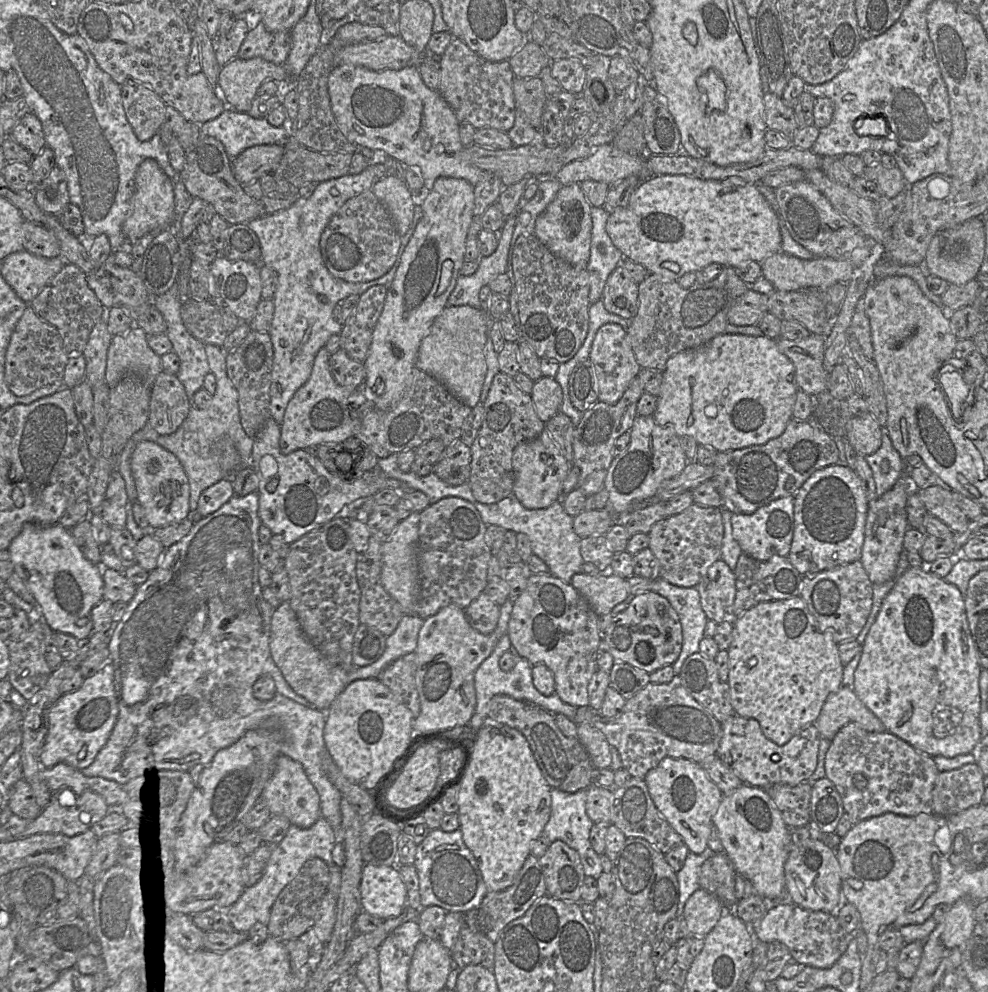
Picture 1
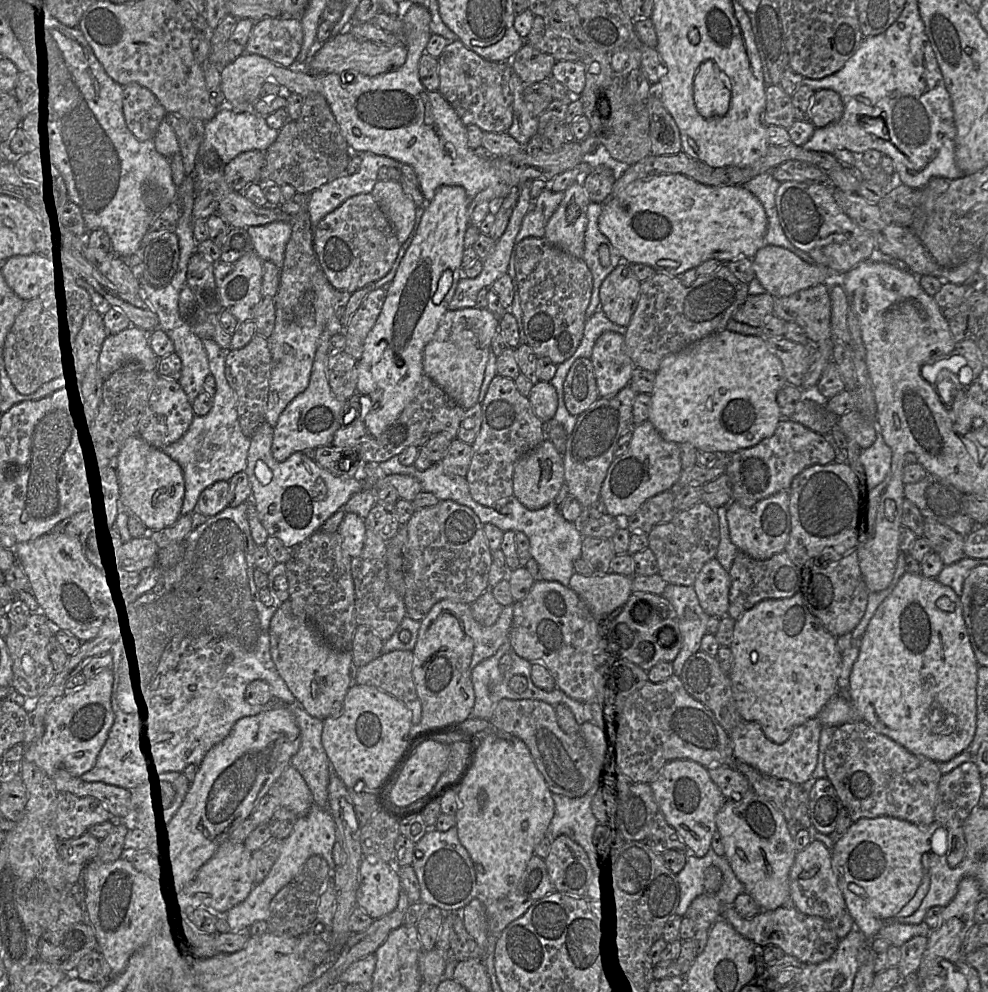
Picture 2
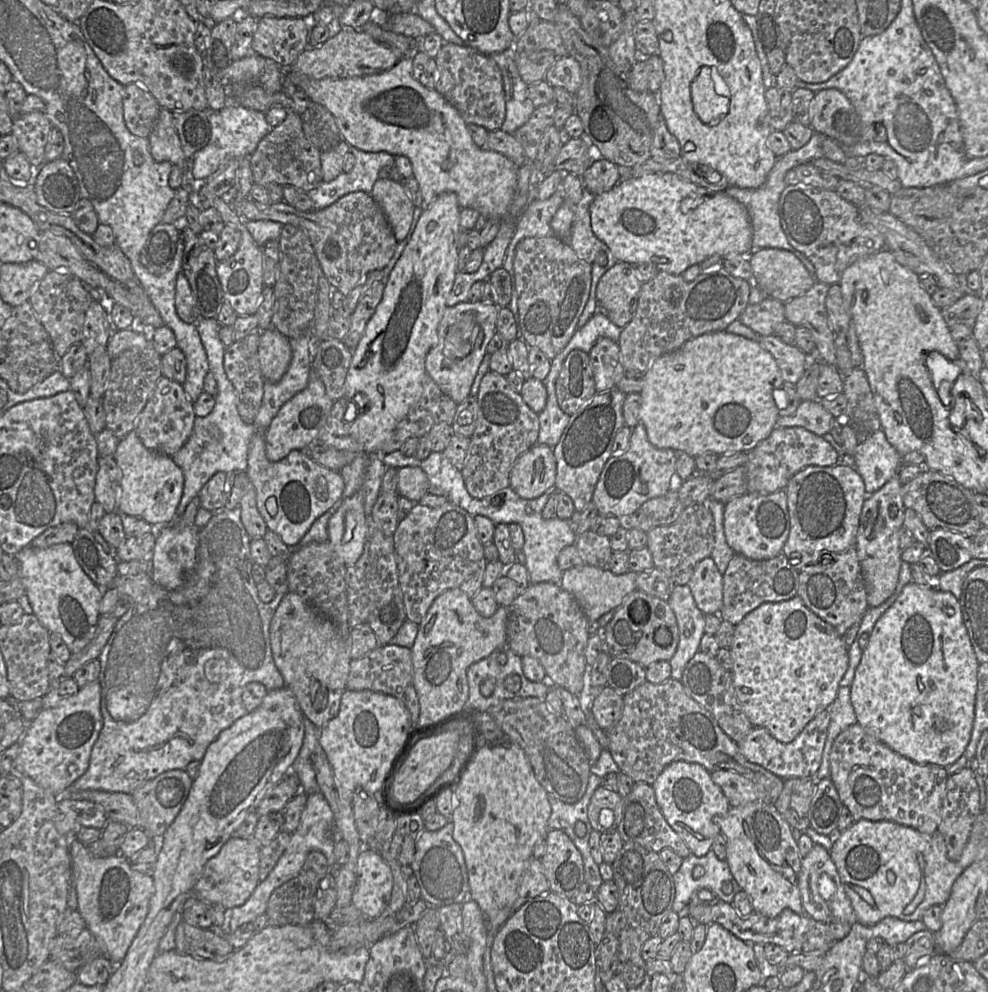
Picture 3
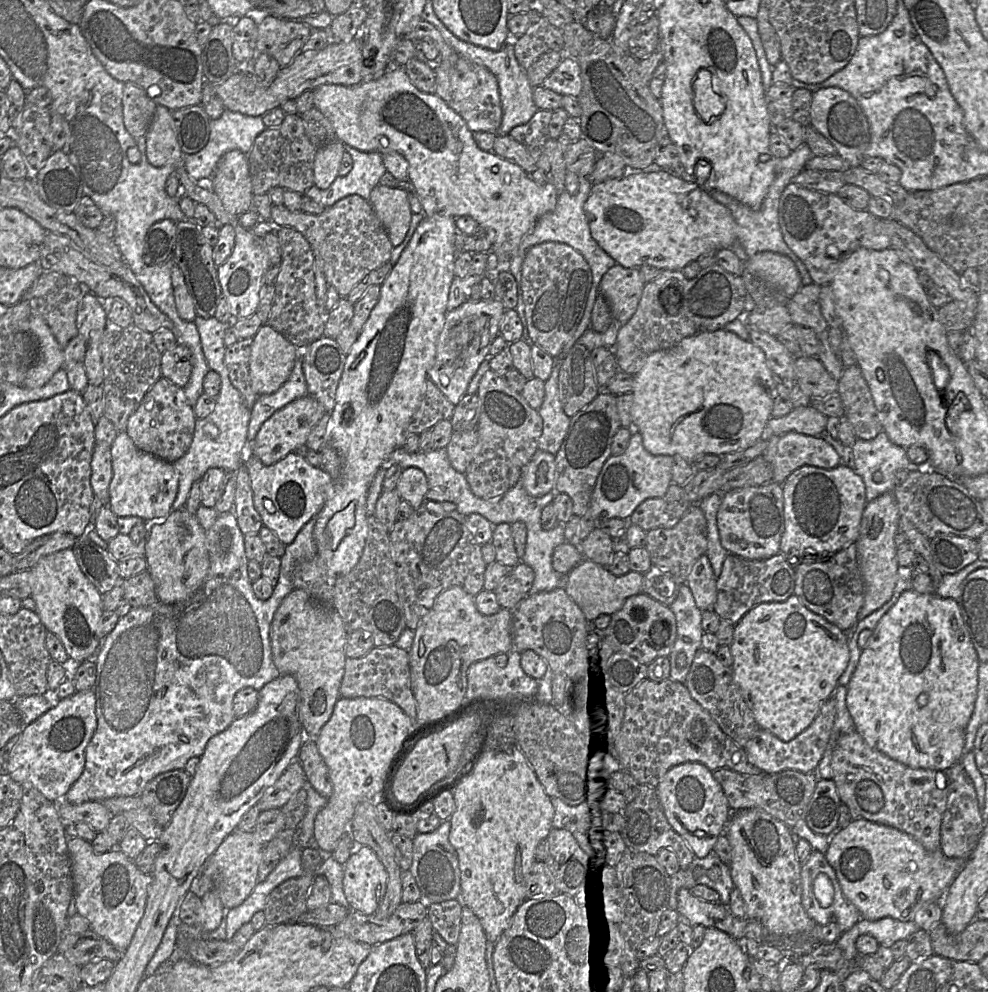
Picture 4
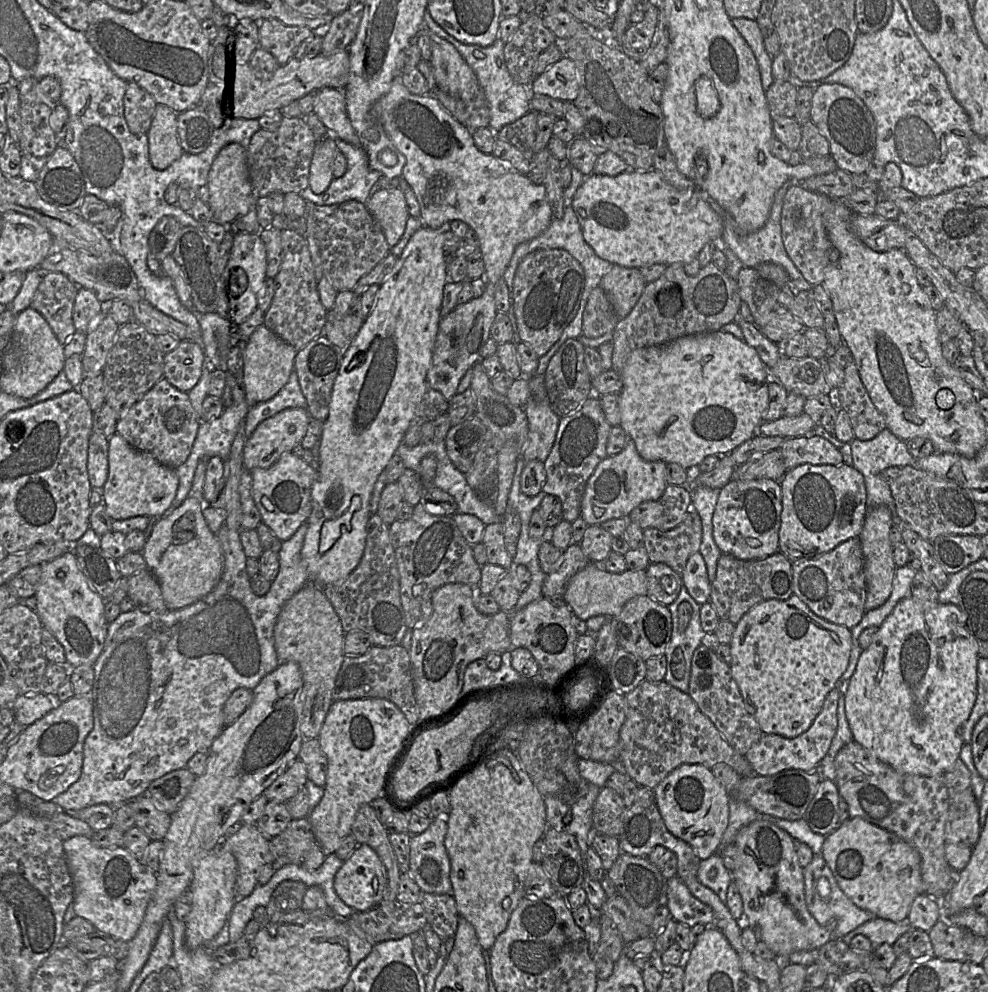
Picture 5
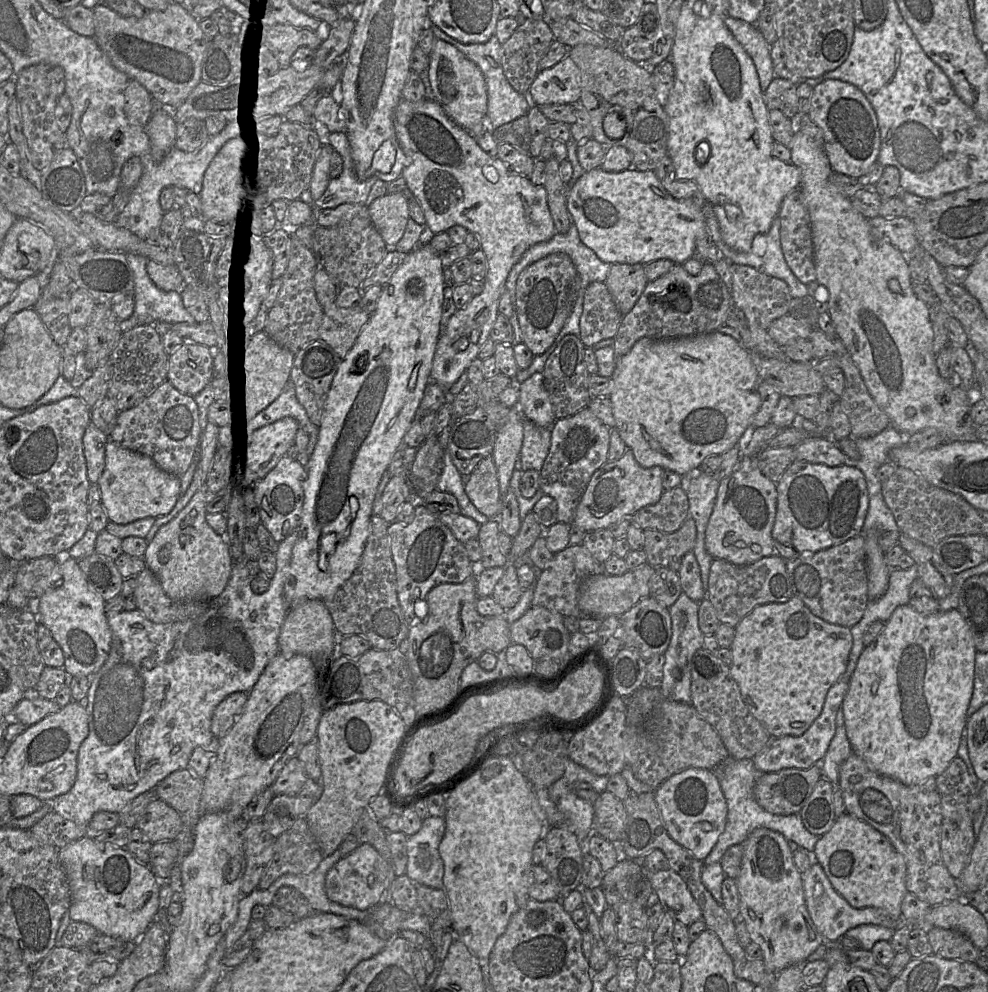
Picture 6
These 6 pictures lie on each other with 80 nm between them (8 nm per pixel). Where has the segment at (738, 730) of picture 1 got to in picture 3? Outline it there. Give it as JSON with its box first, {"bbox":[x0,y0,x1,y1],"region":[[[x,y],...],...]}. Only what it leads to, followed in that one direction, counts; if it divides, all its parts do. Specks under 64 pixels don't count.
{"bbox":[737,710,830,779],"region":[[[828,710],[818,713],[789,743],[774,739],[766,729],[753,727],[750,733],[737,745],[741,754],[751,763],[757,764],[781,779],[813,778],[821,764],[827,738],[830,715]]]}

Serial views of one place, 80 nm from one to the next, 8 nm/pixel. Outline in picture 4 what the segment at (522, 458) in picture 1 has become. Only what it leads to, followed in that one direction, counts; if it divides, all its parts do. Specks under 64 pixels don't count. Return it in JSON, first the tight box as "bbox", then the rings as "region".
{"bbox":[515,449,555,496],"region":[[[538,449],[522,467],[515,485],[519,485],[529,496],[542,496],[553,490],[555,481],[555,455]]]}

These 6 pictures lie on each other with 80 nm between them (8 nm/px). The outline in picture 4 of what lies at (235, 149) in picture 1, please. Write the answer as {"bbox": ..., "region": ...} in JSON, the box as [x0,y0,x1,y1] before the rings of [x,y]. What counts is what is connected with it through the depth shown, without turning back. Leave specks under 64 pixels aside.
{"bbox":[184,109,267,181],"region":[[[224,109],[218,119],[210,119],[210,134],[206,146],[196,154],[184,156],[184,167],[190,177],[196,181],[202,178],[211,178],[216,171],[219,161],[227,152],[237,149],[244,154],[248,154],[256,137],[265,129],[267,127],[264,125],[261,116],[249,116]]]}

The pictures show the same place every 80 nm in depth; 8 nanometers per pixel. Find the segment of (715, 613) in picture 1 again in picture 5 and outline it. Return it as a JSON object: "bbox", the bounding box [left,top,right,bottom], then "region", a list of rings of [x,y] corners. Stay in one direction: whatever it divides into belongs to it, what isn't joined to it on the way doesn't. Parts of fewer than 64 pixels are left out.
{"bbox":[681,552,711,605],"region":[[[699,552],[689,557],[681,577],[683,585],[697,603],[702,605],[710,600],[711,582],[704,558]]]}

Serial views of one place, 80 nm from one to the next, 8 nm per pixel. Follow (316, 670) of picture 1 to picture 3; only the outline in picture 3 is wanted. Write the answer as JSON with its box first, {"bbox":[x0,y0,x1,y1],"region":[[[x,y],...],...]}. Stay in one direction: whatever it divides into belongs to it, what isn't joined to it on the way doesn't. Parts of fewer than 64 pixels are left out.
{"bbox":[270,592,351,728],"region":[[[287,592],[279,603],[270,624],[270,641],[274,662],[285,686],[294,694],[303,715],[318,728],[325,726],[339,712],[350,671],[351,635],[339,630],[331,620],[318,614],[299,594]]]}

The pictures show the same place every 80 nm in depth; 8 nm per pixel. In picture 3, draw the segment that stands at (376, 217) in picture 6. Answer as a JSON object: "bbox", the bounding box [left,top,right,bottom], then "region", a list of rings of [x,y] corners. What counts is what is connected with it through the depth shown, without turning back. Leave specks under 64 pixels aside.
{"bbox":[370,179,415,242],"region":[[[378,179],[370,195],[384,213],[397,242],[403,241],[412,225],[415,208],[404,187],[390,179]]]}

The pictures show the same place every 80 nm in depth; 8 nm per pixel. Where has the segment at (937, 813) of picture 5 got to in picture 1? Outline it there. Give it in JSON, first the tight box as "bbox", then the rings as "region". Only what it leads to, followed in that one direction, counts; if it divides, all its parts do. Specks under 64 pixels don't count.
{"bbox":[825,723,940,825],"region":[[[856,723],[846,724],[831,740],[825,757],[825,773],[840,794],[844,811],[848,813],[853,825],[888,812],[909,817],[933,813],[932,791],[940,773],[933,757],[917,751],[888,731],[870,732]]]}

